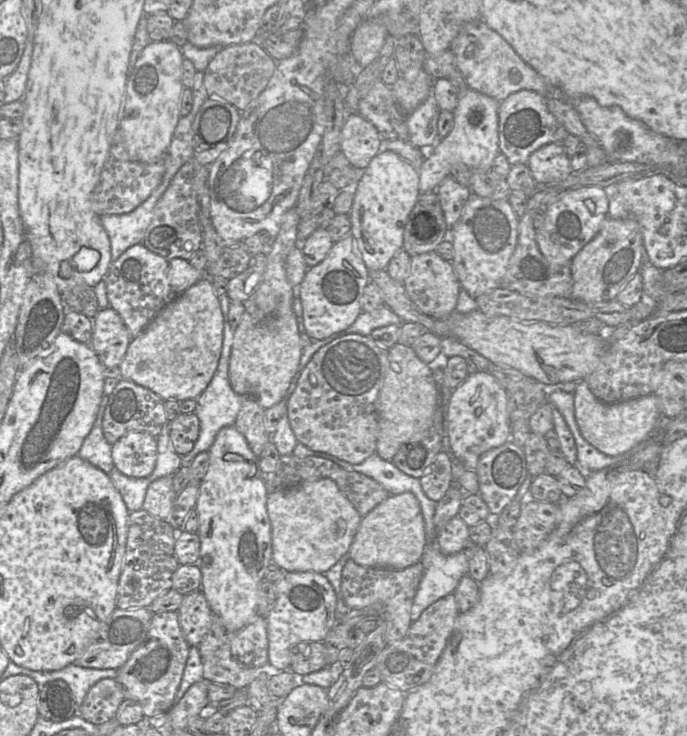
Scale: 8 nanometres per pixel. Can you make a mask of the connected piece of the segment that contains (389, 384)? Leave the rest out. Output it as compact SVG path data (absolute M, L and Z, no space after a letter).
M396 343L389 349L388 367L376 401L376 453L382 459L391 461L401 445L423 437L432 424L437 405L439 393L429 365L417 357L412 347Z

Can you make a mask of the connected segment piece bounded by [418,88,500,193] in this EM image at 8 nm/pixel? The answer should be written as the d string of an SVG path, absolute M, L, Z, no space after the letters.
M468 88L466 93L459 98L457 107L453 111L454 126L451 132L438 140L431 156L424 160L418 169L420 193L435 191L450 175L451 166L455 163L463 163L470 170L487 171L492 168L492 163L500 152L498 107L497 100Z

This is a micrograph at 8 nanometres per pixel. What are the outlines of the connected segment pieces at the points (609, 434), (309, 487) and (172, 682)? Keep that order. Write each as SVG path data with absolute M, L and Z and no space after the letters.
M585 380L577 382L574 391L575 417L583 437L608 456L624 455L645 441L656 428L661 413L654 394L606 404L590 390Z
M329 478L306 481L268 494L272 561L286 572L323 574L350 548L362 517Z
M177 611L152 615L145 639L133 651L126 663L117 669L116 680L122 685L126 698L138 701L145 717L168 713L180 685L188 659L190 645L183 637Z

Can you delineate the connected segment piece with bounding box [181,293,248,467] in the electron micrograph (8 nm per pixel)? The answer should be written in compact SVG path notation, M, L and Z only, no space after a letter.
M226 293L219 296L219 302L223 314L223 323L224 323L222 351L219 358L217 369L209 385L196 399L197 407L194 413L196 414L200 422L199 436L195 442L192 451L185 456L181 456L182 466L189 467L192 461L199 453L208 451L212 446L216 438L216 435L221 428L235 425L236 417L243 403L243 398L248 398L236 394L230 385L228 367L229 367L229 360L230 360L230 354L232 350L235 330L231 327L229 322L229 305L231 301Z

